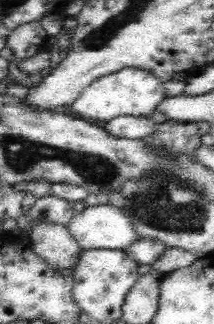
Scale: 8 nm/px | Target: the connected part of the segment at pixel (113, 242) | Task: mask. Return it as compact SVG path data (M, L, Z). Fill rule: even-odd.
M113 203L74 209L67 226L83 251L126 251L131 243L140 239L132 219Z

